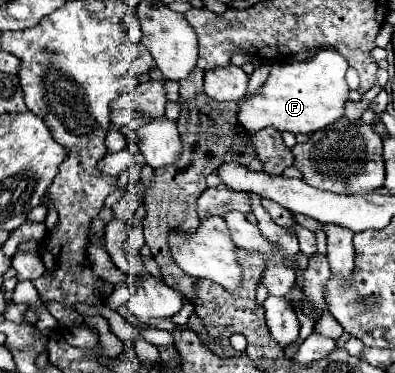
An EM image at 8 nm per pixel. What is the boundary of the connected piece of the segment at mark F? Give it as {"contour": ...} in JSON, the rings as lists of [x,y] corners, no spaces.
{"contour":[[[320,50],[312,60],[308,62],[286,62],[286,64],[272,64],[270,76],[266,80],[266,84],[258,90],[256,96],[240,102],[240,110],[238,110],[238,120],[246,130],[260,130],[264,126],[272,126],[280,132],[288,130],[294,134],[312,134],[320,128],[326,128],[328,124],[334,124],[336,120],[340,120],[344,116],[344,106],[348,102],[348,94],[350,88],[346,84],[346,68],[348,62],[336,52],[336,50]]]}

